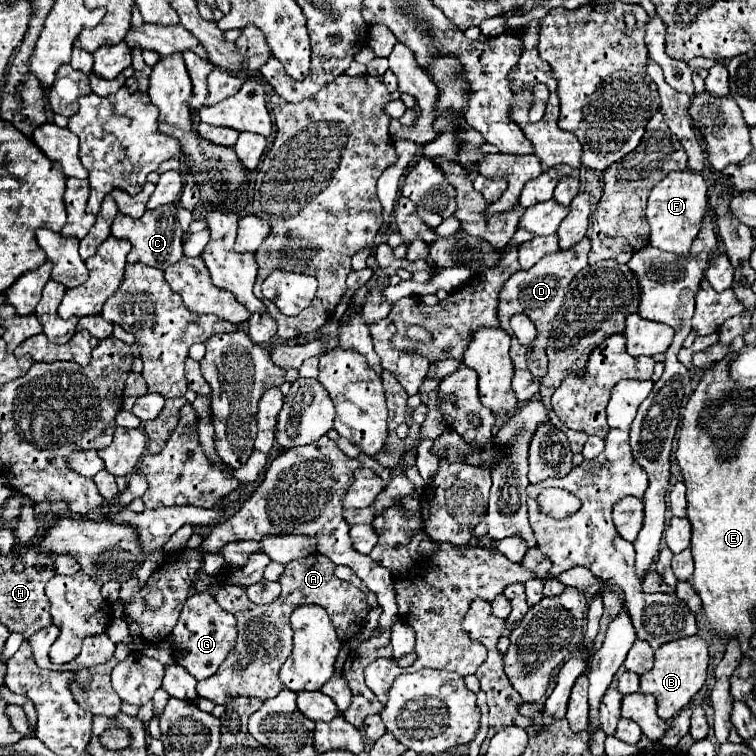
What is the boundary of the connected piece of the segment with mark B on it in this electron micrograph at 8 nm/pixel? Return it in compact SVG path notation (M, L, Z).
M700 635L684 637L678 641L672 641L668 645L662 645L656 651L654 667L650 673L644 673L640 677L640 691L652 693L658 699L658 717L664 721L672 719L680 709L684 709L690 699L700 691L700 687L706 681L708 671L708 645Z

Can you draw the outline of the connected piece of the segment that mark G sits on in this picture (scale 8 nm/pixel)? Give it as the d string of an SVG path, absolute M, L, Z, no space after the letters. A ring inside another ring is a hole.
M194 593L186 599L180 619L172 631L172 653L178 665L182 665L198 681L212 677L236 641L236 619L232 613L220 609L210 593Z

